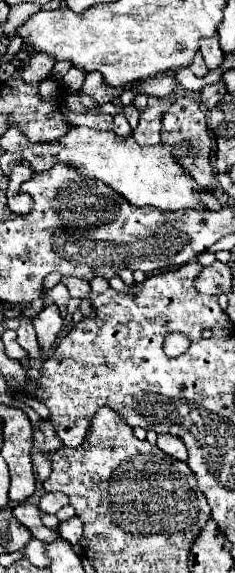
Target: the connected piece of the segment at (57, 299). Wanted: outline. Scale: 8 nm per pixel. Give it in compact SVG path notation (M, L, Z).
M59 282L57 286L53 286L51 290L47 290L45 294L43 294L43 298L51 298L57 306L59 306L59 310L61 310L61 316L65 316L67 314L67 302L69 302L69 292L67 292L67 288Z

